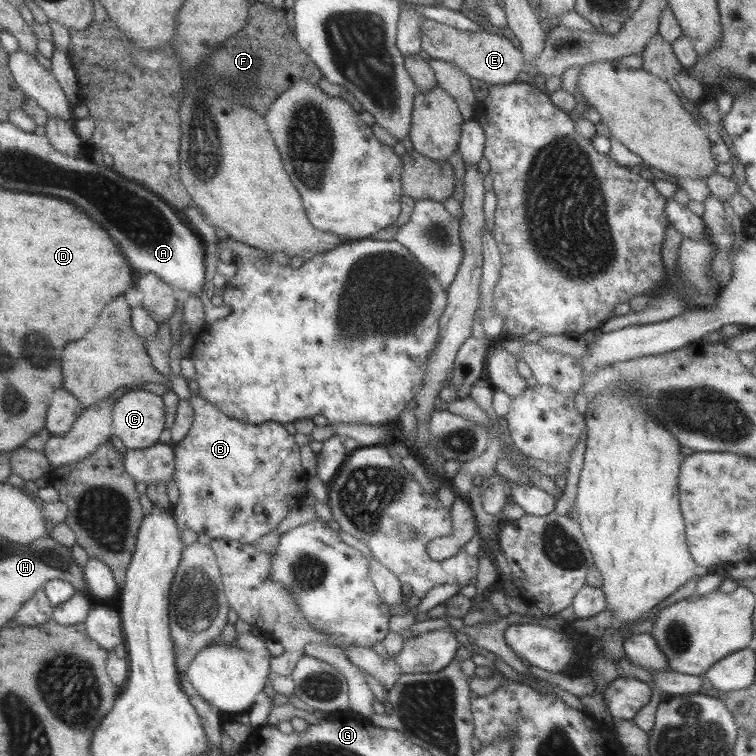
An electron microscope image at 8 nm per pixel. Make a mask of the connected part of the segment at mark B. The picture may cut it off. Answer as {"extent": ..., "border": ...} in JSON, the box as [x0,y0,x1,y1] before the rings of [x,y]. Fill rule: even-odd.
{"extent":[172,394,308,545],"border":[[[191,394],[188,400],[189,404],[191,404],[191,410],[193,410],[193,421],[191,421],[191,427],[187,435],[175,444],[174,450],[173,476],[179,490],[178,501],[172,506],[176,518],[175,522],[180,530],[189,528],[191,532],[206,534],[211,539],[225,538],[252,545],[264,534],[271,532],[271,530],[276,530],[277,525],[285,518],[289,509],[293,508],[293,506],[301,505],[304,497],[308,494],[308,490],[305,488],[307,474],[300,465],[299,448],[295,444],[295,438],[285,430],[280,422],[267,421],[259,424],[251,424],[249,422],[235,420],[235,418],[229,418],[227,414],[219,412],[215,406],[211,406],[209,402],[205,402],[199,395]]]}

